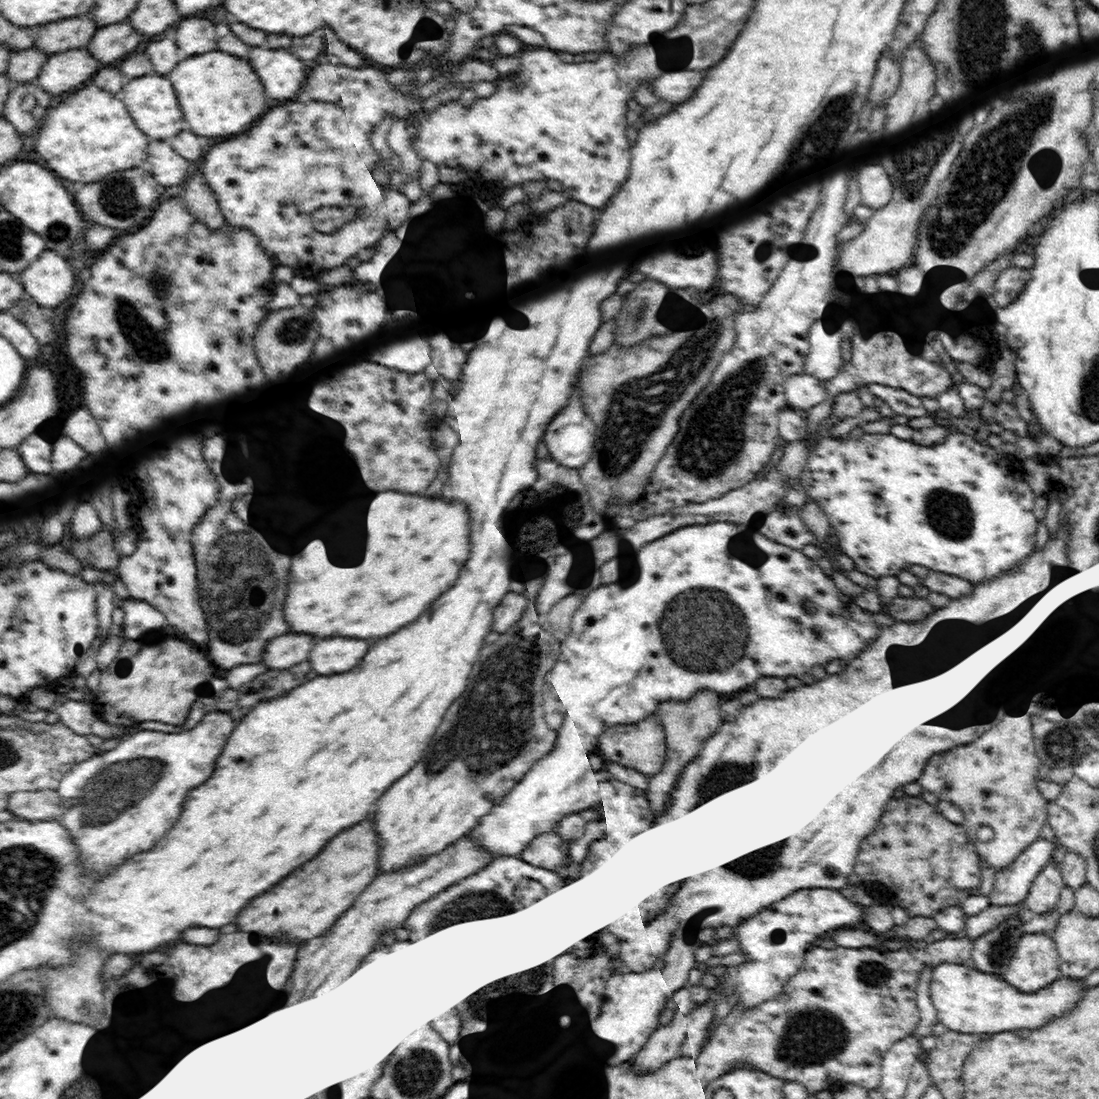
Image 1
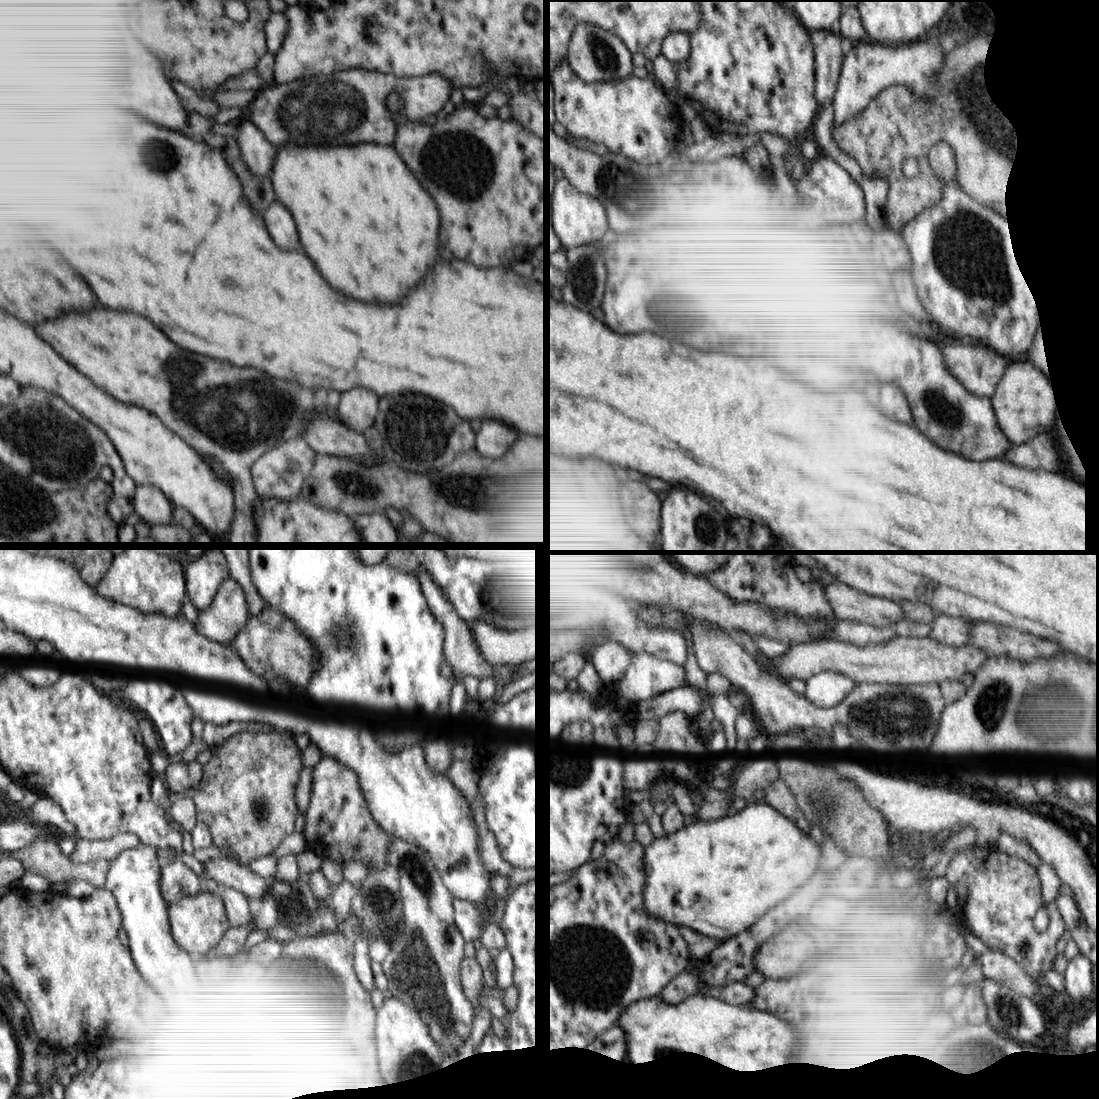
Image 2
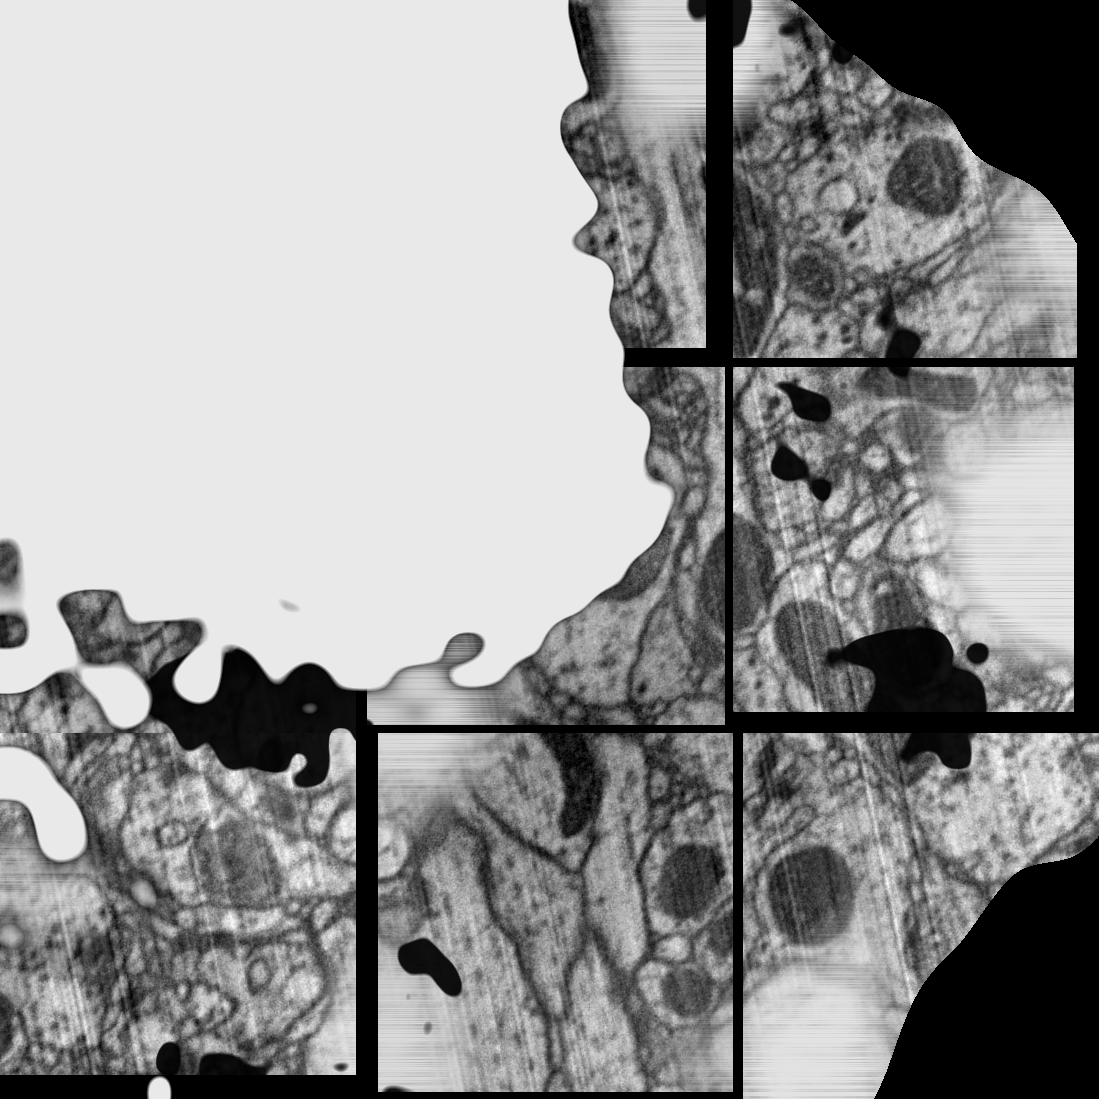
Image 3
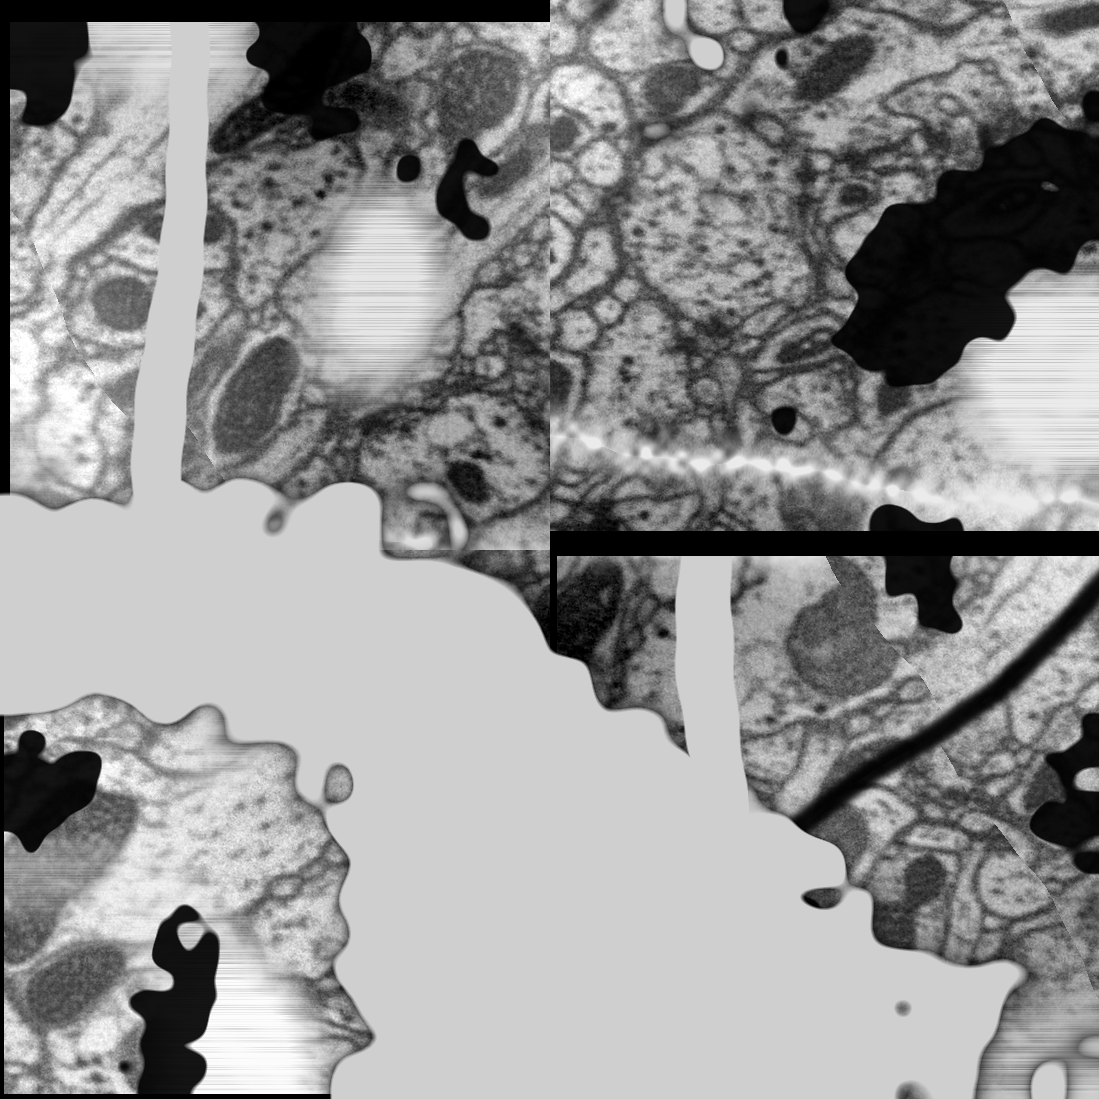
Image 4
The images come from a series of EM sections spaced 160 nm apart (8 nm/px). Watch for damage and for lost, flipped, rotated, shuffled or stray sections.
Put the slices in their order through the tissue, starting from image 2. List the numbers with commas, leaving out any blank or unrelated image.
2, 1, 4, 3

